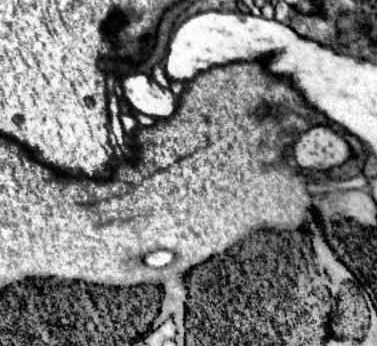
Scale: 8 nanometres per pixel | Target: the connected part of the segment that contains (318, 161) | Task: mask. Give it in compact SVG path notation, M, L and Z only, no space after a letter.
M311 127L307 133L297 137L293 155L295 163L303 169L327 171L331 167L343 165L353 155L353 151L347 141L331 127Z

